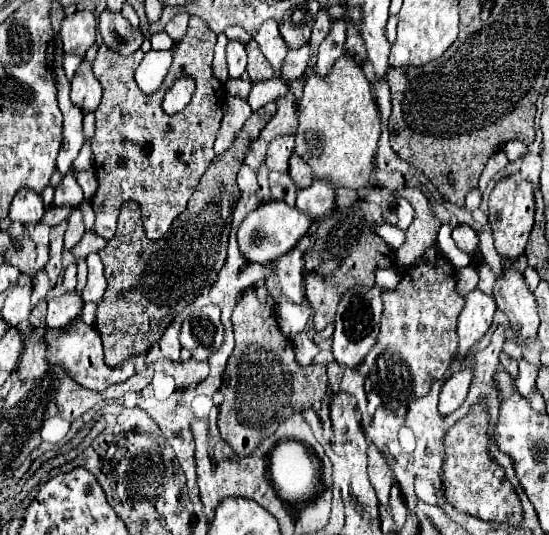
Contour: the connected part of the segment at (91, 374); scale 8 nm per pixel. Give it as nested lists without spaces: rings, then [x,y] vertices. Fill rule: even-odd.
[[[81,318],[71,320],[69,324],[65,324],[59,330],[45,326],[43,332],[45,332],[43,338],[45,338],[45,344],[47,344],[47,356],[45,356],[45,360],[49,364],[63,366],[65,372],[71,376],[71,380],[75,380],[77,384],[81,384],[81,386],[85,386],[89,390],[105,390],[107,386],[123,382],[123,380],[127,380],[129,376],[135,374],[135,360],[137,360],[137,356],[125,360],[123,364],[119,364],[115,368],[109,368],[105,364],[99,332],[93,326],[87,326]]]

